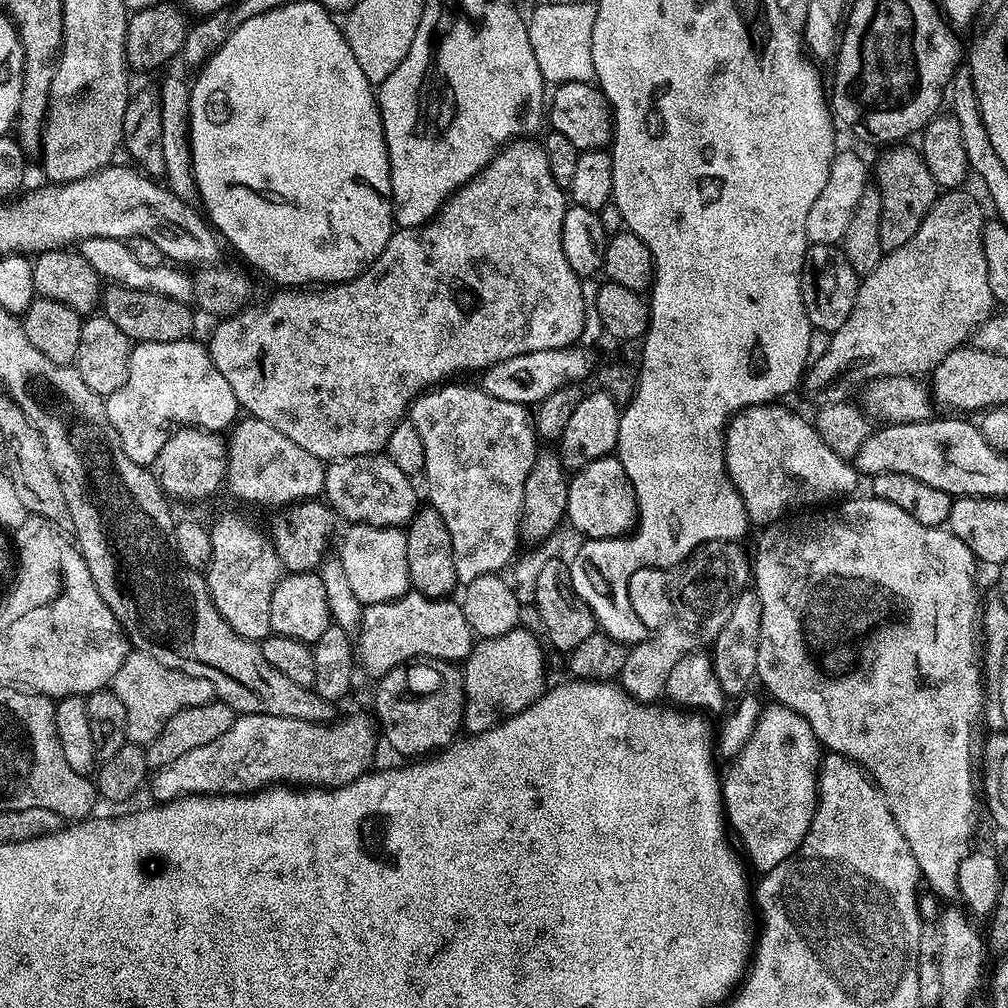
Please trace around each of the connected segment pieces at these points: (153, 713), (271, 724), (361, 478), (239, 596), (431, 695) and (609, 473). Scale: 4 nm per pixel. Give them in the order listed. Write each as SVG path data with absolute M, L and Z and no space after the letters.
M135 650L129 651L122 666L118 666L118 674L110 687L118 694L118 698L122 698L122 706L126 706L128 740L143 746L162 734L162 726L166 726L166 722L170 722L178 710L211 704L216 696L214 686L210 686L206 678L194 678L177 668L167 668L162 666L162 662L150 658L150 654Z
M270 714L237 715L230 730L214 742L181 754L170 766L155 769L150 776L152 792L157 801L167 802L181 796L239 796L276 785L341 788L373 767L378 728L368 716L315 724Z
M387 454L351 456L331 461L324 469L323 499L341 521L348 524L369 524L383 528L407 525L415 514L416 488Z
M224 512L210 524L210 562L206 579L210 598L226 622L242 638L259 642L273 635L270 598L282 575L282 565L269 533L236 512Z
M409 660L379 677L377 684L374 716L379 731L394 751L408 756L404 758L427 757L457 739L464 722L464 674L453 661Z
M615 454L598 458L571 473L566 506L567 523L572 523L581 532L581 537L589 540L627 536L636 527L638 506L634 486L630 478L626 478L626 470L622 470L622 462Z

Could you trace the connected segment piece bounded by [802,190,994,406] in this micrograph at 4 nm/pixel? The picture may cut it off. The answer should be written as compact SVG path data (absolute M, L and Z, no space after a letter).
M948 190L943 194L937 195L936 203L922 218L922 226L918 226L918 234L914 234L914 238L910 238L910 242L906 242L906 246L898 246L892 252L885 252L884 256L878 262L878 266L874 266L874 270L870 270L860 281L860 289L854 298L854 310L850 310L850 318L846 318L846 322L842 322L842 326L837 332L831 333L830 339L827 341L822 358L811 361L810 367L807 369L806 375L802 381L803 391L808 391L808 396L813 400L813 405L822 404L842 404L849 399L851 392L858 393L865 386L875 380L886 379L890 376L910 376L919 377L919 372L924 374L931 373L937 364L942 362L942 358L946 358L946 354L950 354L956 348L961 347L965 343L964 340L973 335L976 329L984 324L991 316L994 315L994 301L992 291L990 290L990 278L986 270L986 250L982 246L982 234L986 223L986 215L980 209L980 204L965 190Z

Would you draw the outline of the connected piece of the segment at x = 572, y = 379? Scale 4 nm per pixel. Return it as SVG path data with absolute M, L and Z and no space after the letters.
M581 346L555 348L554 350L534 350L526 354L518 354L514 358L506 358L502 362L494 362L494 366L479 373L478 386L490 398L499 398L502 402L514 402L525 406L535 406L558 388L568 384L576 384L593 375L592 356Z

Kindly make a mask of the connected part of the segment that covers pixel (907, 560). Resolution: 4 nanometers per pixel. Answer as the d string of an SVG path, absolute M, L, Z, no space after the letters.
M848 498L843 502L837 503L837 508L832 506L824 506L819 510L804 510L798 514L789 515L787 518L781 518L775 523L767 525L763 529L764 532L760 536L760 541L756 544L756 556L754 552L754 563L751 565L750 572L754 577L754 591L756 597L760 599L762 606L762 630L760 631L760 641L758 642L758 666L756 667L756 675L759 683L764 683L766 691L772 695L771 699L775 703L786 706L790 710L794 710L794 714L802 714L802 718L806 718L806 722L810 722L810 730L814 730L814 734L820 739L821 745L828 752L838 752L841 756L847 756L855 764L859 764L869 776L872 777L880 793L886 798L886 806L890 806L890 814L894 814L894 822L898 822L898 830L902 830L902 834L906 838L906 842L910 842L910 850L914 854L914 858L920 867L921 877L932 888L940 888L944 883L951 881L956 870L962 860L970 852L968 847L968 839L976 832L976 811L981 811L982 800L978 795L978 756L972 753L972 747L981 739L980 736L980 715L984 712L984 676L980 673L980 642L982 643L982 607L980 608L980 592L976 589L976 568L978 569L978 561L973 556L972 551L966 546L966 542L959 540L955 534L949 532L947 527L941 526L922 526L922 522L918 522L918 518L910 518L910 514L906 514L906 510L902 510L902 506L894 506L885 500L875 498L867 498L868 500L856 500L857 498Z

